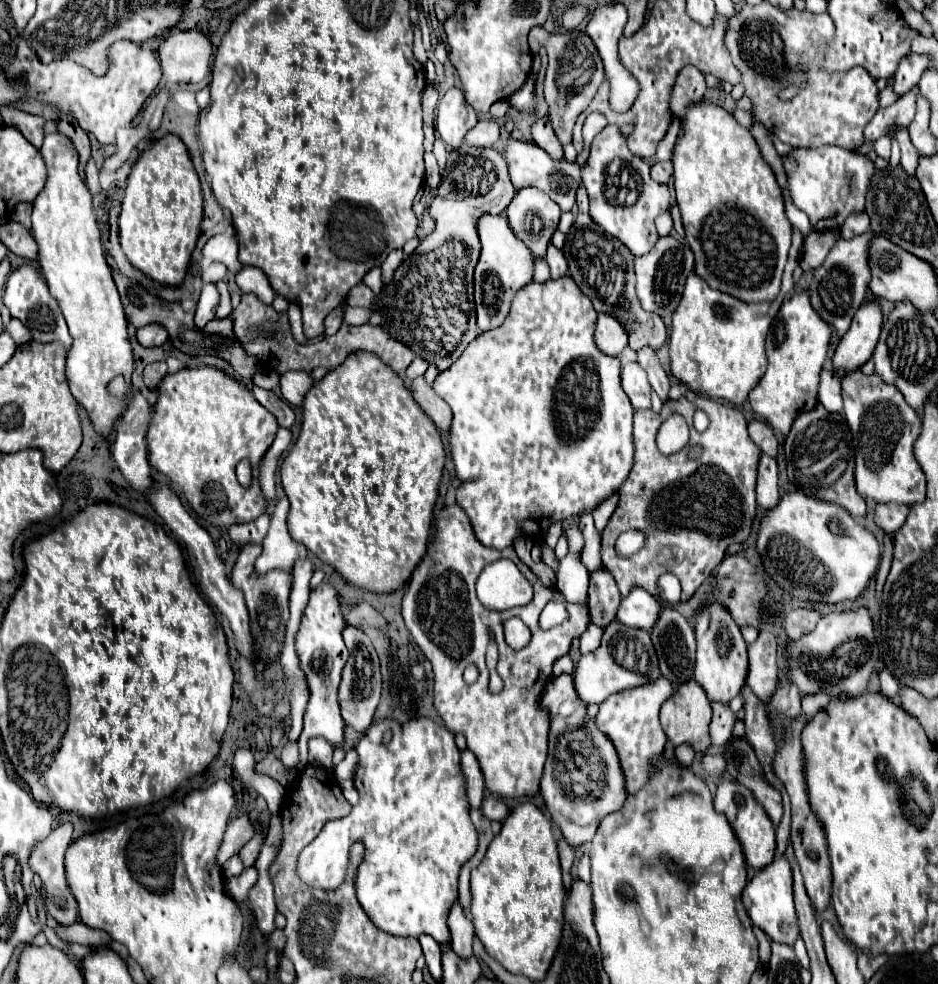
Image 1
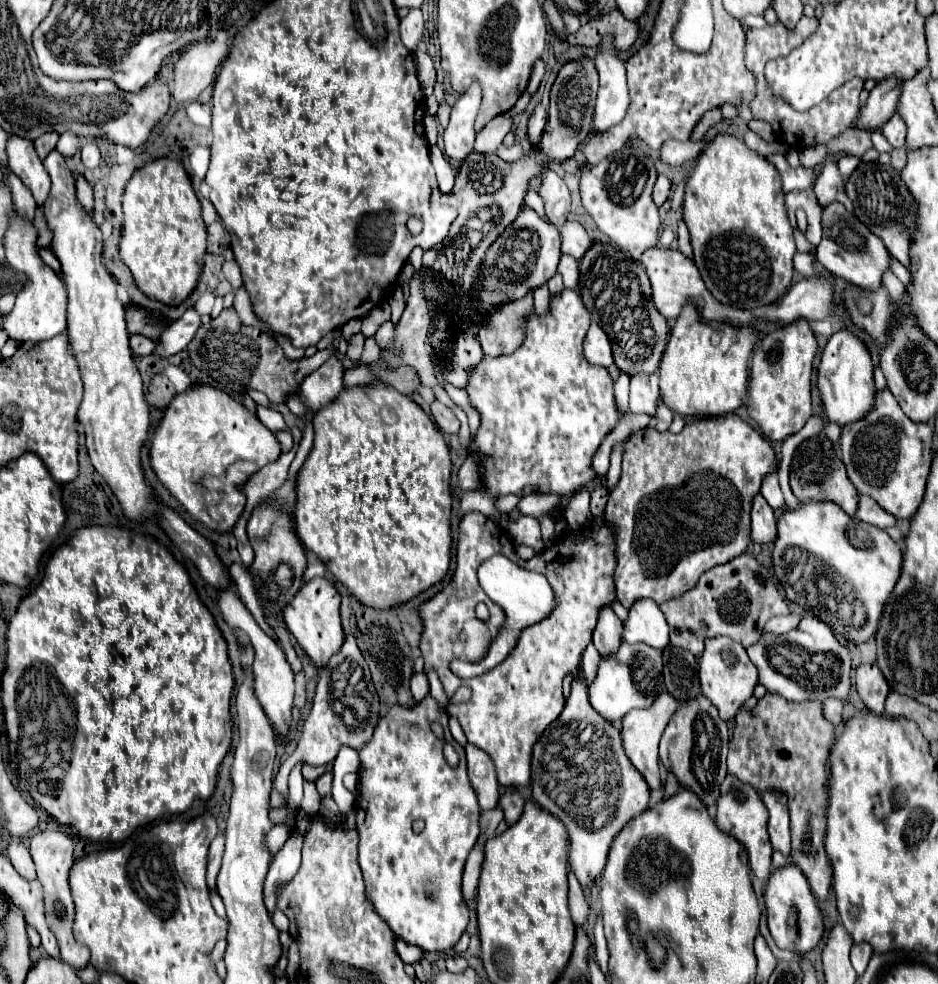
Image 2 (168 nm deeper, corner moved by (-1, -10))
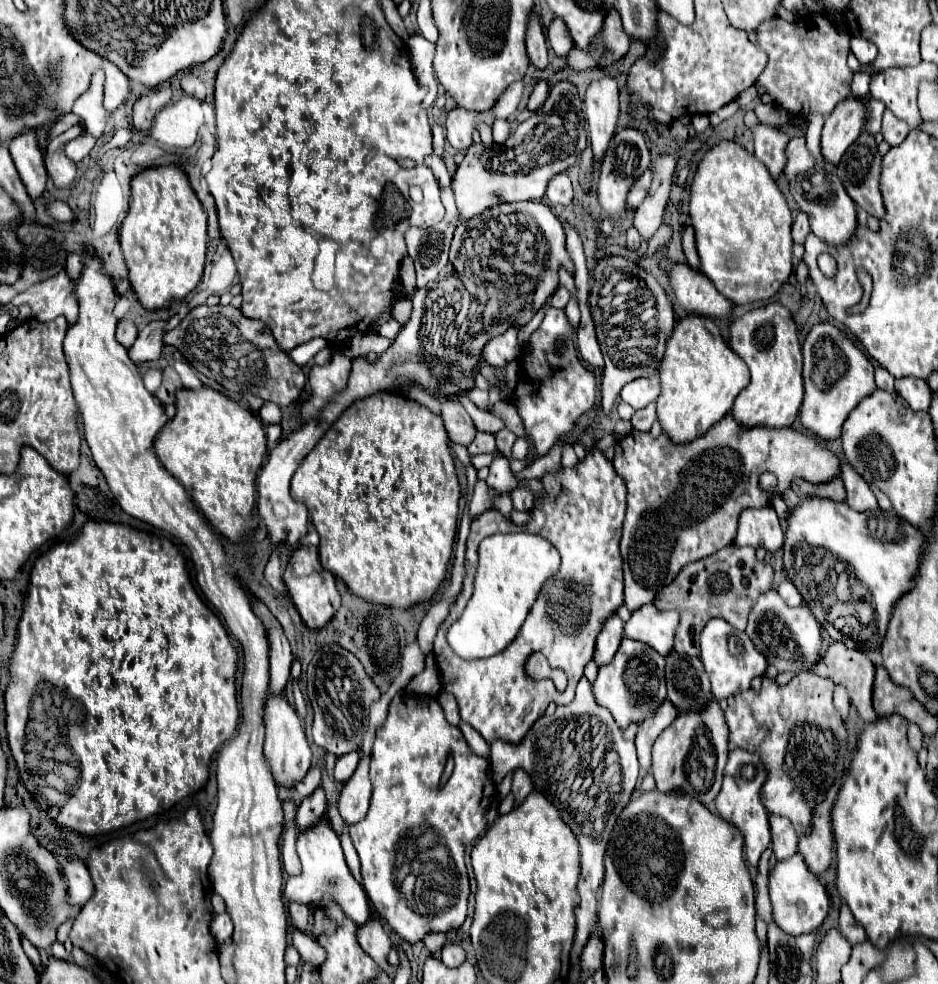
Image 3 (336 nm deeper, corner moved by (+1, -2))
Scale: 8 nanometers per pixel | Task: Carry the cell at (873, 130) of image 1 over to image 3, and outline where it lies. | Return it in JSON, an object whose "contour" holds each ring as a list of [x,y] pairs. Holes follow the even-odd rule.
{"contour":[[[885,110],[883,114],[883,138],[887,144],[891,146],[897,146],[901,144],[909,134],[909,128],[905,128],[905,124],[901,124],[901,120],[897,120],[893,116],[893,112]]]}

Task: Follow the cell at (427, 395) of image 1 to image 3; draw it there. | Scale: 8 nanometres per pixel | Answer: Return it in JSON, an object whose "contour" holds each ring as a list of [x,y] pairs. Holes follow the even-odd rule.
{"contour":[[[443,398],[441,400],[441,418],[443,418],[445,430],[453,442],[463,444],[463,446],[473,442],[477,430],[475,430],[473,420],[469,418],[467,410],[461,404],[457,404],[451,398]]]}

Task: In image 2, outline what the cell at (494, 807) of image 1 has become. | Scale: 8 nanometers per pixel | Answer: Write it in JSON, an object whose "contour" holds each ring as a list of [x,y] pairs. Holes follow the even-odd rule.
{"contour":[[[505,792],[503,796],[501,796],[501,808],[503,808],[503,812],[505,812],[505,820],[507,820],[507,824],[511,826],[521,814],[523,814],[523,806],[525,806],[525,800],[523,800],[523,796],[519,794],[519,792]]]}

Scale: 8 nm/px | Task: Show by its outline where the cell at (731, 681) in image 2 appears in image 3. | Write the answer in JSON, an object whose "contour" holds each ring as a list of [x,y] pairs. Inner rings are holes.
{"contour":[[[721,618],[709,620],[701,632],[701,660],[703,660],[705,672],[709,676],[711,692],[715,696],[715,700],[727,700],[729,696],[749,690],[751,680],[755,676],[765,674],[765,670],[767,670],[765,656],[755,648],[755,644],[749,640],[749,636],[745,632],[737,632],[729,622],[725,622]]]}

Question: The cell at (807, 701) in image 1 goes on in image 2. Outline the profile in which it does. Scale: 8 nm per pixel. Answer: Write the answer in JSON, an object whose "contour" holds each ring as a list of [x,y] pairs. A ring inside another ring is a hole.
{"contour":[[[829,698],[825,702],[825,718],[837,726],[841,722],[841,716],[843,716],[843,702],[837,698]]]}

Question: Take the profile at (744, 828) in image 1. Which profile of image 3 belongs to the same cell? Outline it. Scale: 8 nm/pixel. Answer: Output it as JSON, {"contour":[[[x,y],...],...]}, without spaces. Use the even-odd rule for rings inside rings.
{"contour":[[[731,750],[729,752],[729,760],[725,766],[725,774],[723,774],[723,786],[719,796],[715,798],[715,806],[717,812],[723,820],[727,820],[729,824],[737,826],[745,838],[745,858],[751,866],[759,864],[761,854],[767,850],[769,842],[771,842],[771,832],[769,832],[769,814],[765,810],[765,806],[759,800],[759,790],[765,782],[765,768],[755,754],[743,752],[743,750]]]}

